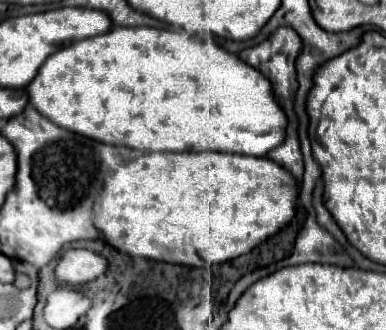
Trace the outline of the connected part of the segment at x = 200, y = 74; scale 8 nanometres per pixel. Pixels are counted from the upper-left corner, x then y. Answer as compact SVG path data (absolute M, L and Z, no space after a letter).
M115 26L107 34L73 42L45 60L27 92L29 102L57 126L105 144L147 152L221 150L265 156L283 144L287 130L287 116L273 84L257 68L223 50L213 38L197 40L197 36L187 36L187 32L163 28Z

